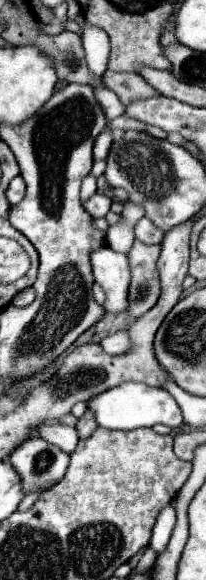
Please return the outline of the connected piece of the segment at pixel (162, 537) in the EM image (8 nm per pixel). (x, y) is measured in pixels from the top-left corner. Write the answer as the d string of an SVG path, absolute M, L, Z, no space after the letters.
M170 502L166 508L162 508L162 512L158 514L158 520L154 524L152 530L152 538L150 538L150 548L156 552L156 556L160 556L170 540L170 534L174 530L176 524L176 510L174 510L174 502Z

